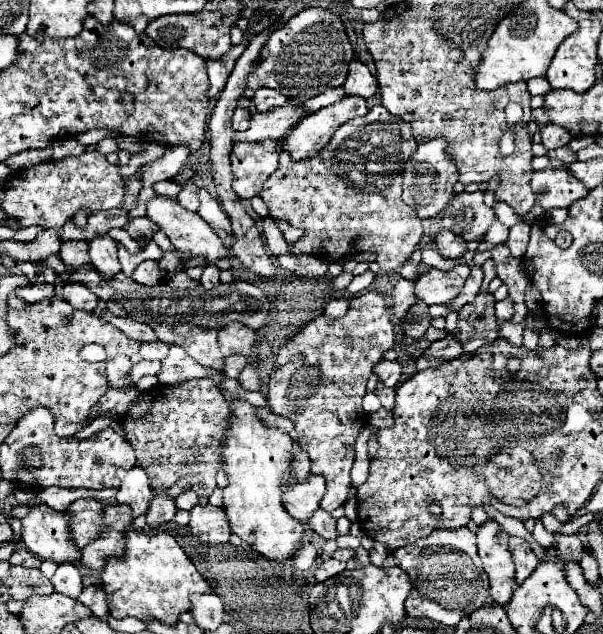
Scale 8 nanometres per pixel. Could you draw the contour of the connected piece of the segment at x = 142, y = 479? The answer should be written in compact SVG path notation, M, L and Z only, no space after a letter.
M132 468L132 470L118 470L118 478L122 484L116 494L116 502L128 504L134 512L134 518L144 514L154 498L148 474L142 468Z

